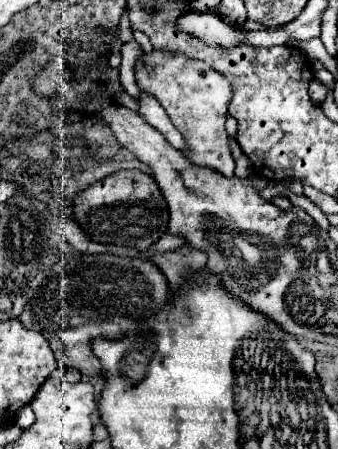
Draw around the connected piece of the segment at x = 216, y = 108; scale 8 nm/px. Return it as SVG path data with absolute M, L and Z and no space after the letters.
M159 50L143 54L137 60L135 78L141 90L153 94L161 102L173 126L183 134L185 148L181 152L187 160L199 166L215 168L223 176L233 176L235 162L229 152L225 132L225 112L231 100L231 84L225 78L199 60L189 60L183 54L167 54Z

